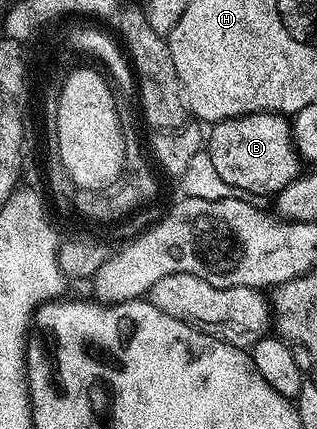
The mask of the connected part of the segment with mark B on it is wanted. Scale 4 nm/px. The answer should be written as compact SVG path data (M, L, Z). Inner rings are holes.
M242 114L240 118L216 122L210 130L205 138L205 151L218 175L235 192L275 196L301 174L292 123L282 114Z

